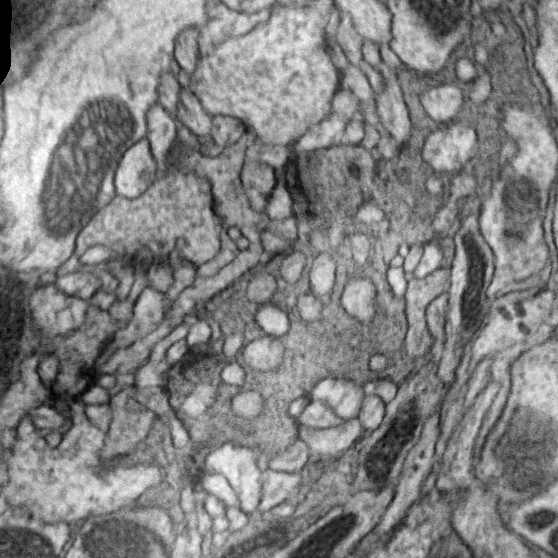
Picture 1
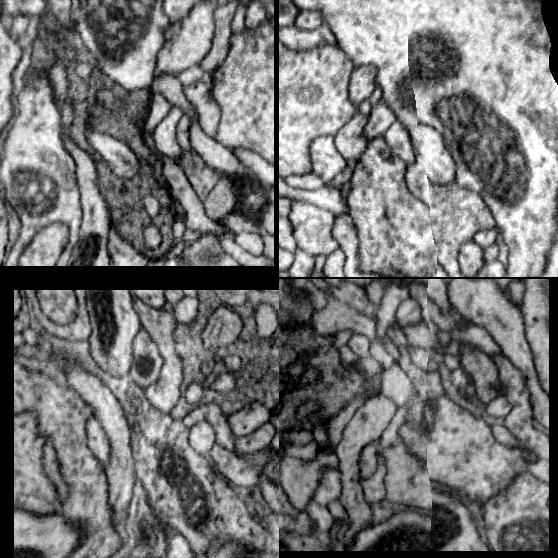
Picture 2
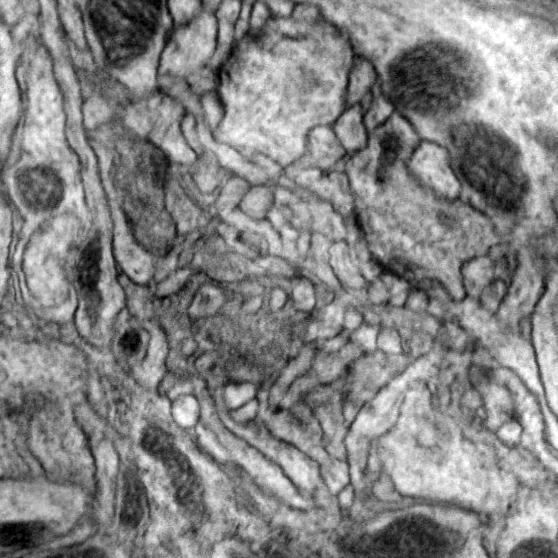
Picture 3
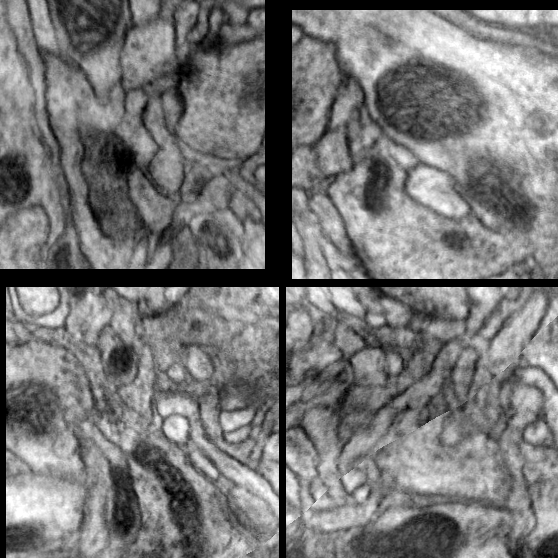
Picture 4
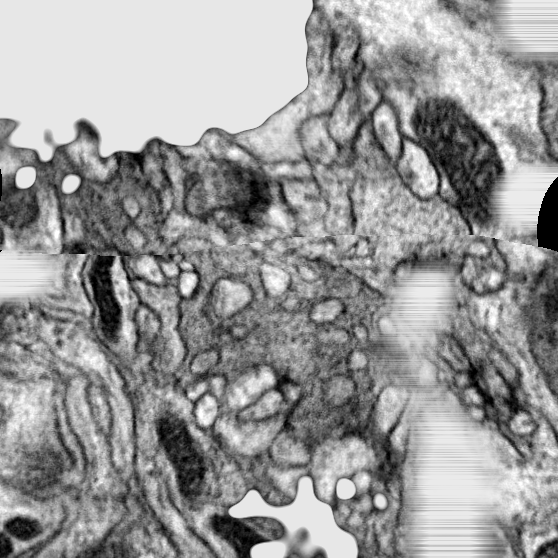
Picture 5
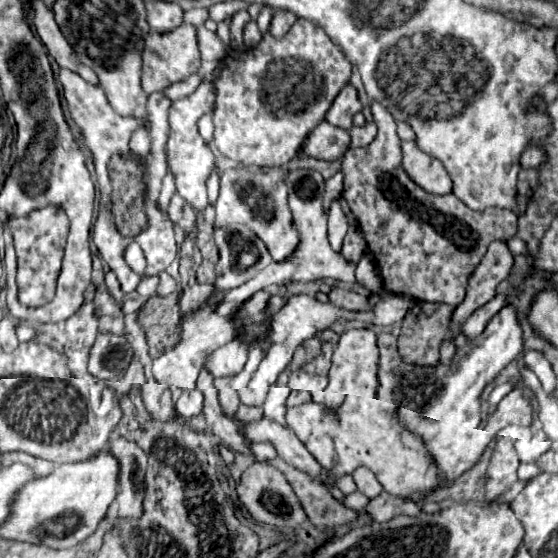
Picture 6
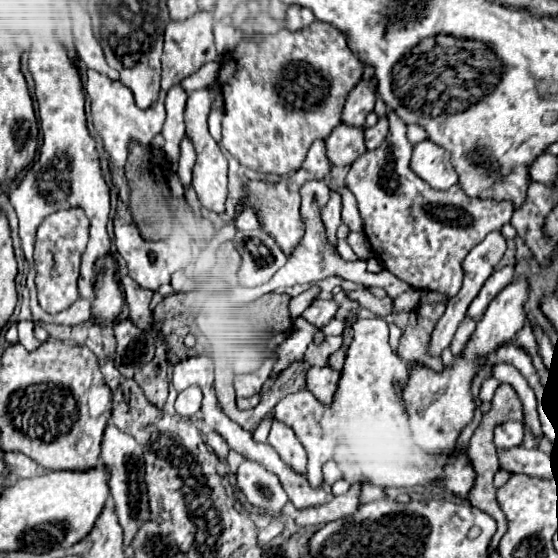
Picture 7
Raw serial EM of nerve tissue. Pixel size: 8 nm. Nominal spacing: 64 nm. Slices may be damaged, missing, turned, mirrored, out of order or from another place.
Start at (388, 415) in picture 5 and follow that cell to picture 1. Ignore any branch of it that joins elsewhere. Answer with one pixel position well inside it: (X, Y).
(193, 406)

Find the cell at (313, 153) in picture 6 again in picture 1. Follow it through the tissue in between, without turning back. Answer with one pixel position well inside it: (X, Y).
(190, 116)

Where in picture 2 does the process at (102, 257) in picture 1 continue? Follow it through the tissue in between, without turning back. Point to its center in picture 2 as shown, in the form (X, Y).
(485, 238)

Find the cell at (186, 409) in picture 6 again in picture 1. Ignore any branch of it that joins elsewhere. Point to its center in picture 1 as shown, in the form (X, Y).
(371, 414)

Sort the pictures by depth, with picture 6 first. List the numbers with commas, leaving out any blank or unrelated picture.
6, 7, 4, 3, 2, 5, 1

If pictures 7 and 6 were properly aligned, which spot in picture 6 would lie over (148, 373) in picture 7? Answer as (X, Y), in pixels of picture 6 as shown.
(128, 372)

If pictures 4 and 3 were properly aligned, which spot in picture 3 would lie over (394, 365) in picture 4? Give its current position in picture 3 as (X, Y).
(392, 344)

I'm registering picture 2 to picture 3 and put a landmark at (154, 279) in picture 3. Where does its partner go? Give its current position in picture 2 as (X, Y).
(168, 304)

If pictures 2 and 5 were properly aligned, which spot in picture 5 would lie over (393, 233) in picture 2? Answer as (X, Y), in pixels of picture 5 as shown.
(389, 222)

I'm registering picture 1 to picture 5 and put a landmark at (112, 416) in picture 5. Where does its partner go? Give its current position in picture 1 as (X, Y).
(462, 405)

